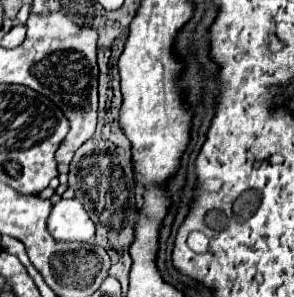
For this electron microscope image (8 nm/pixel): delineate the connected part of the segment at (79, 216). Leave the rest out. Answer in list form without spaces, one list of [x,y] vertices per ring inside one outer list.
[[[62,199],[52,207],[48,217],[48,231],[54,241],[84,243],[94,237],[94,223],[78,199]]]

